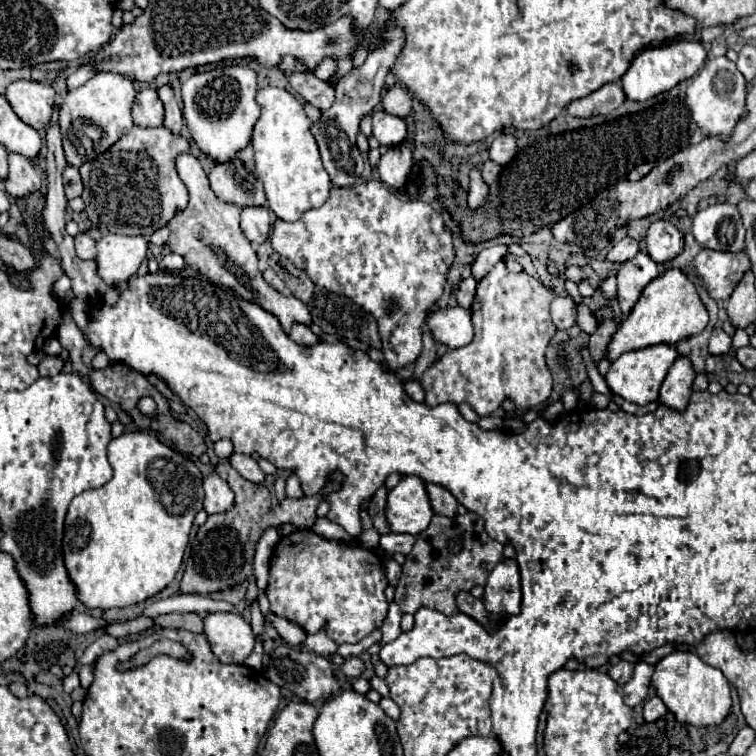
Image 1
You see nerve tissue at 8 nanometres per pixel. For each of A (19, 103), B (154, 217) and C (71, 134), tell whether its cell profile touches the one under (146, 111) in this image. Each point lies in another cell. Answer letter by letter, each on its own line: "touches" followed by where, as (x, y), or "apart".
A: apart
B: touches (148, 126)
C: touches (131, 108)

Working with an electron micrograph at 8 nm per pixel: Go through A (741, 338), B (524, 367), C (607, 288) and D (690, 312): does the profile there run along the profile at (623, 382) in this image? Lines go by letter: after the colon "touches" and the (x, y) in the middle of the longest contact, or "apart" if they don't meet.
A: apart
B: apart
C: apart
D: touches (643, 348)

